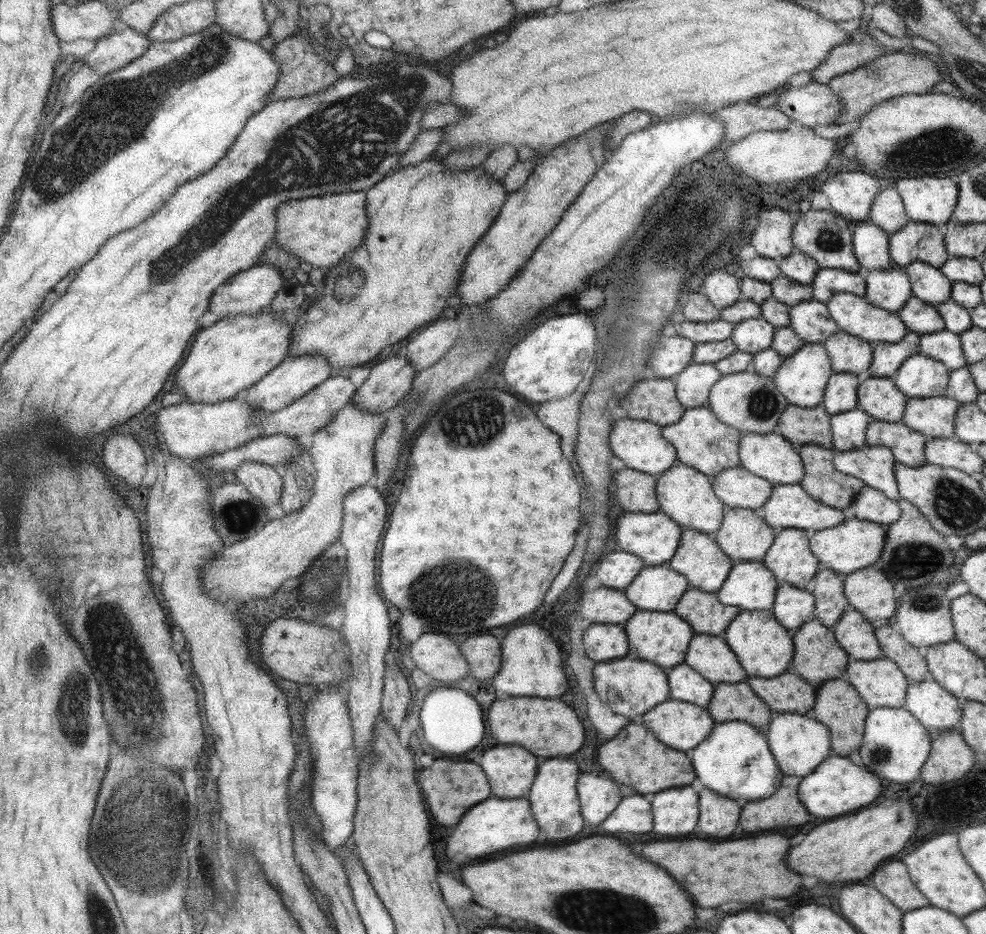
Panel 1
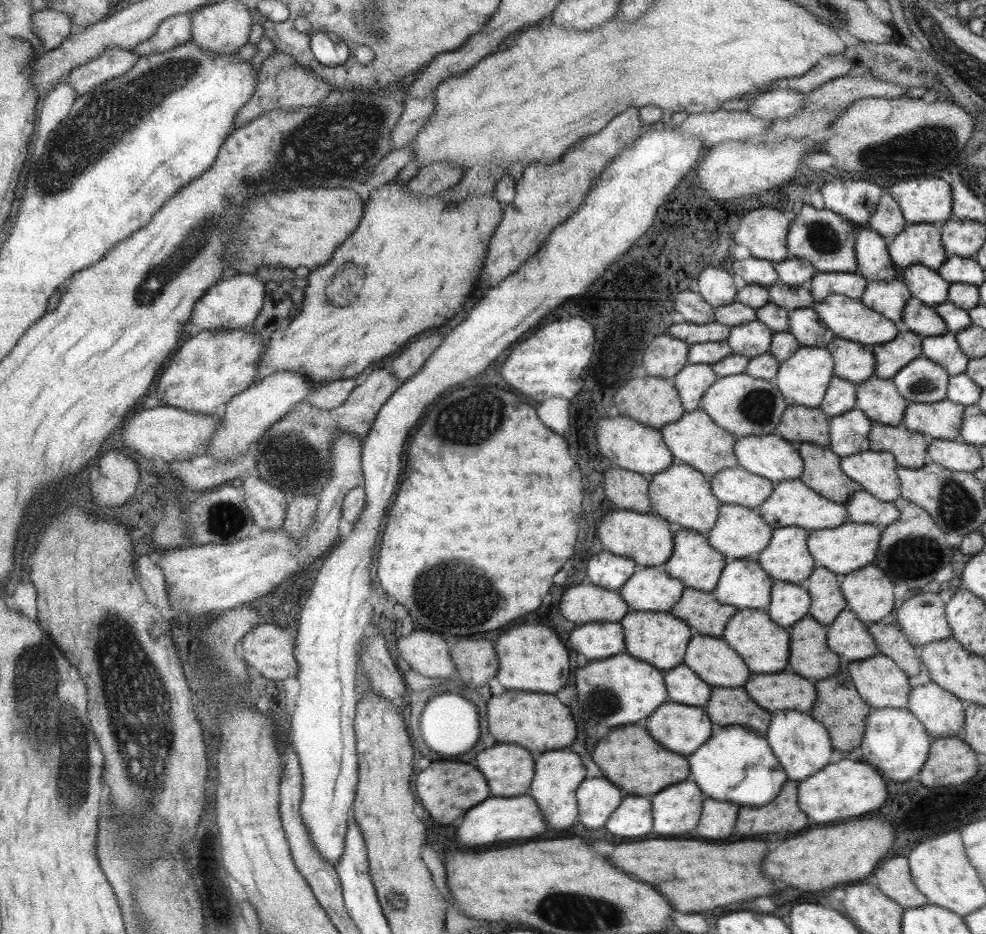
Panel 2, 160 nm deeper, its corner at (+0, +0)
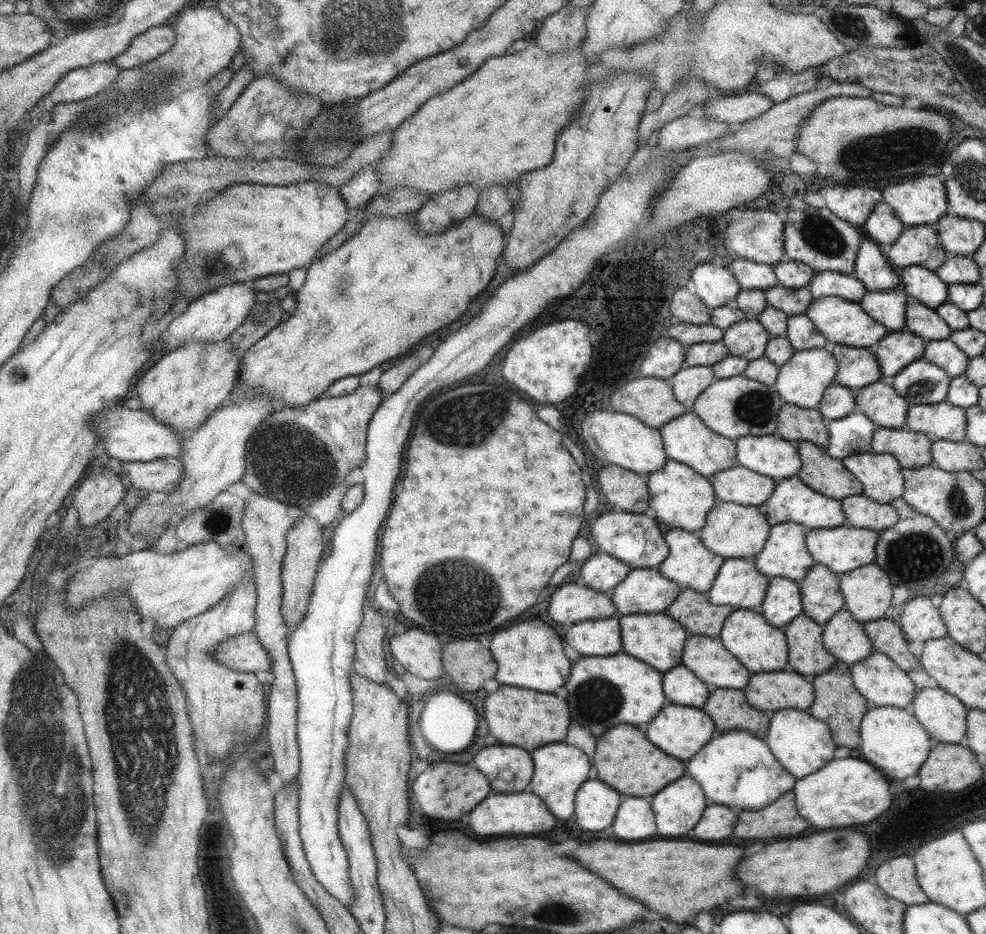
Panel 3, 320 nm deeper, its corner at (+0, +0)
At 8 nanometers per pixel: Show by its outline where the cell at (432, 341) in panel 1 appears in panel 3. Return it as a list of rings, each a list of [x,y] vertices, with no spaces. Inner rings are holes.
[[[423,346],[417,352],[413,352],[411,356],[403,358],[397,366],[391,366],[389,370],[382,372],[377,385],[378,389],[383,392],[383,398],[395,392],[415,370],[429,361],[433,352],[433,348]]]

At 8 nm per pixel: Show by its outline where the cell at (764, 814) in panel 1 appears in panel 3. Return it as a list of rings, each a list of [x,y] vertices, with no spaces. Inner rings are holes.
[[[785,792],[763,810],[739,812],[733,834],[737,838],[775,838],[795,836],[805,828],[807,822],[795,812],[793,806],[793,792]]]

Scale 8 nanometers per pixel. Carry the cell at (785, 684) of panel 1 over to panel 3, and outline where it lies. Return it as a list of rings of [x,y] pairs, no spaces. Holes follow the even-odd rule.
[[[795,672],[753,674],[743,692],[747,704],[761,711],[779,708],[807,710],[814,698],[811,684]]]

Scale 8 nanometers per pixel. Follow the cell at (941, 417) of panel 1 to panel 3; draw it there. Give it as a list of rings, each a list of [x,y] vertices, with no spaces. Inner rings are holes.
[[[946,400],[938,404],[909,405],[905,428],[926,434],[931,442],[966,440],[965,409],[949,404]]]

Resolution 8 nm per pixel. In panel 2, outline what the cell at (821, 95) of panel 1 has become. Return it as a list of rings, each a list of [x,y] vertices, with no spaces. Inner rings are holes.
[[[781,86],[776,90],[757,93],[750,97],[744,112],[761,120],[785,118],[802,109],[803,103],[804,94],[802,92],[791,92]]]

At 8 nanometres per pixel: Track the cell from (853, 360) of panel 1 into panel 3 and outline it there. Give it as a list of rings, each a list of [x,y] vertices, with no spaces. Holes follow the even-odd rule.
[[[836,345],[831,352],[837,363],[834,383],[852,390],[863,388],[880,379],[879,363],[872,349]]]

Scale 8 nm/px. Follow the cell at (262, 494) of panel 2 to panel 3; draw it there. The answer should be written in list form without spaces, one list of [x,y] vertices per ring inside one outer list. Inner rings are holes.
[[[252,493],[247,497],[246,502],[242,514],[241,528],[244,532],[243,547],[252,563],[252,577],[254,578],[256,592],[255,624],[252,633],[267,653],[270,660],[269,671],[273,674],[269,696],[267,696],[267,742],[274,760],[274,770],[280,775],[282,785],[286,785],[298,776],[300,758],[296,739],[298,694],[288,657],[289,636],[280,612],[282,593],[280,570],[282,558],[286,551],[284,537],[287,531],[291,530],[298,519],[304,515],[305,510],[268,496],[259,496]]]

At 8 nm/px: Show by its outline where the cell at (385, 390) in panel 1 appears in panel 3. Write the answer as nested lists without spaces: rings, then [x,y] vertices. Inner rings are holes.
[[[359,385],[353,392],[340,397],[319,396],[311,400],[311,402],[305,406],[295,408],[286,407],[279,411],[273,411],[272,414],[265,416],[265,418],[254,427],[253,434],[251,434],[245,442],[245,474],[243,474],[240,482],[245,484],[252,494],[268,496],[269,498],[274,498],[275,500],[280,500],[281,502],[305,509],[312,500],[327,495],[330,488],[345,482],[345,477],[353,468],[361,466],[366,455],[366,430],[368,422],[382,400],[383,392],[378,389],[378,385],[369,385],[366,387]]]

